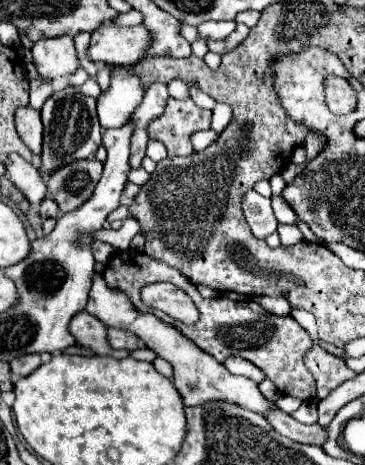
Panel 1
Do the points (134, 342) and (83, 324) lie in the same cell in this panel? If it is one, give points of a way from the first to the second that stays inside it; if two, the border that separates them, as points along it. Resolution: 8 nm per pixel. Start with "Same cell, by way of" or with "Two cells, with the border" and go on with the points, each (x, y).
Two cells, with the border (106, 327), (107, 342), (109, 343), (110, 349), (127, 349), (133, 351)

